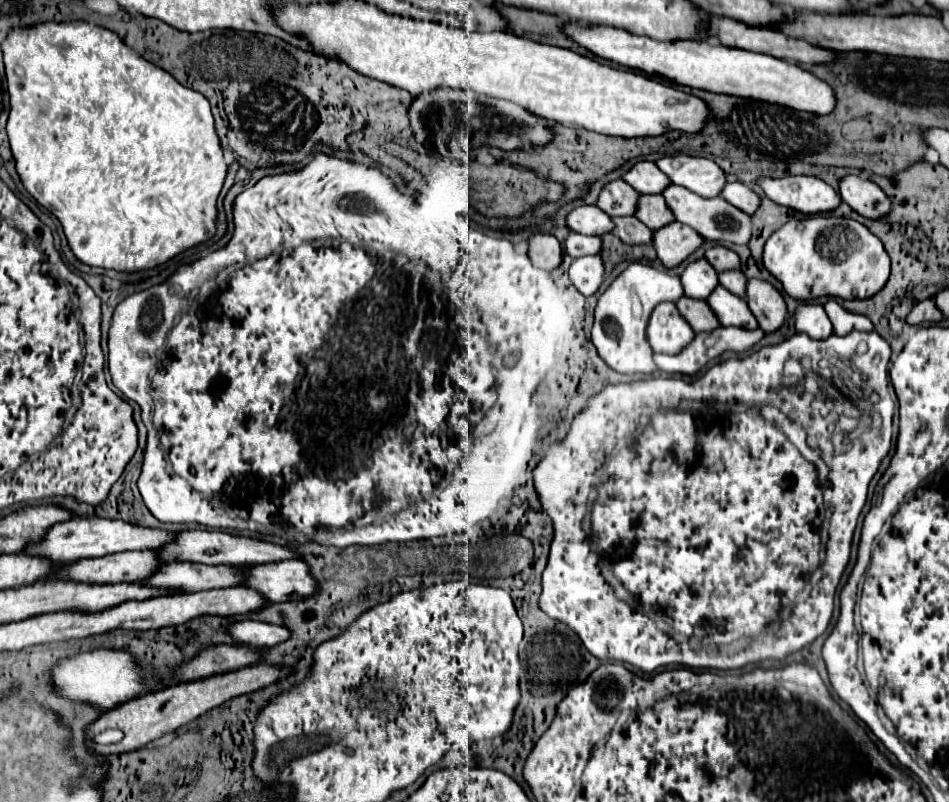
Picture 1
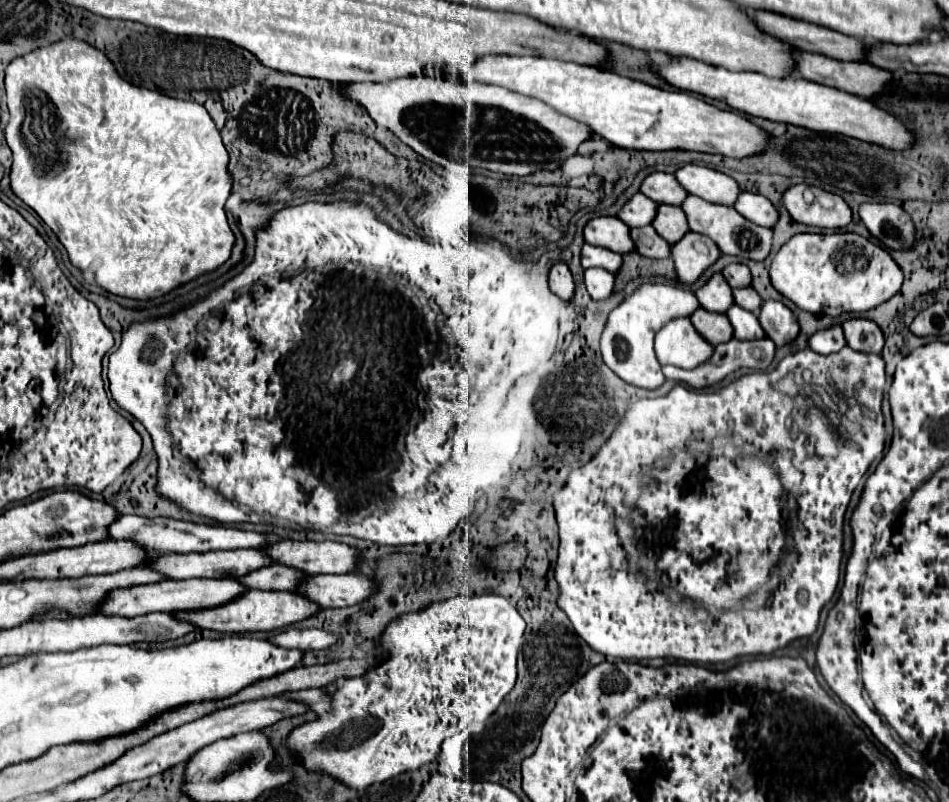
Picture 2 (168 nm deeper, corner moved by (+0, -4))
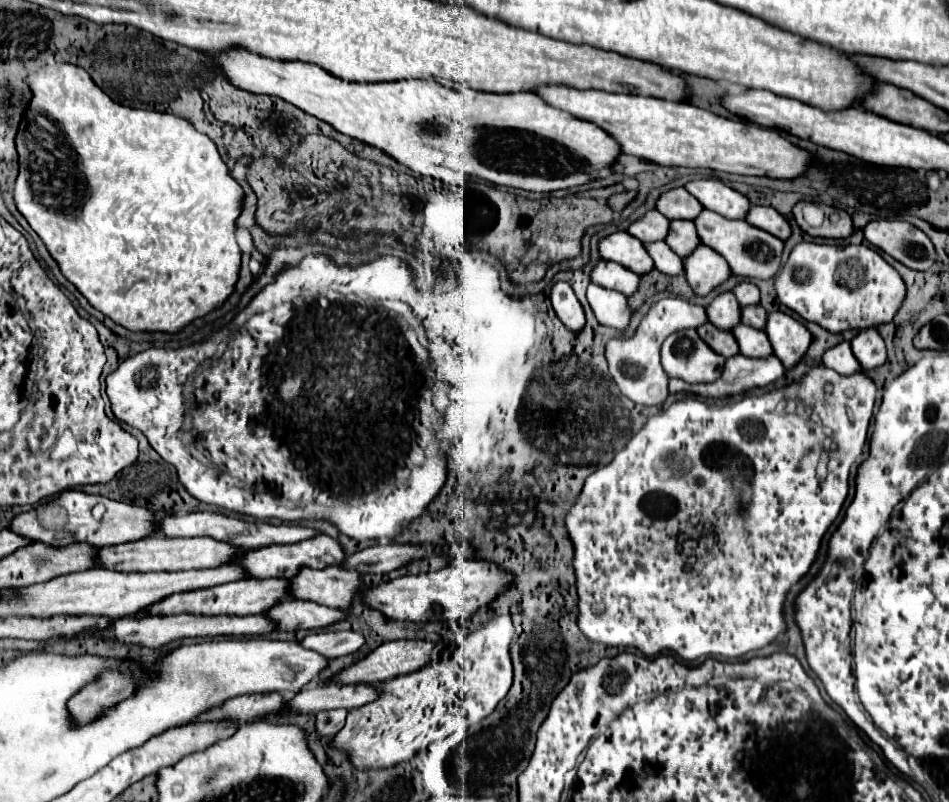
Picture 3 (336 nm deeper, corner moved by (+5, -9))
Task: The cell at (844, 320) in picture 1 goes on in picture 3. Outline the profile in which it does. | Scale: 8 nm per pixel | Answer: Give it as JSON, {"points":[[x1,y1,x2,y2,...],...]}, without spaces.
{"points":[[868,328,868,330,860,330,854,338,852,338,852,352,858,358,860,366,864,370,872,370,880,364,886,362,886,348,884,348,884,340,882,336,876,332,876,328]]}

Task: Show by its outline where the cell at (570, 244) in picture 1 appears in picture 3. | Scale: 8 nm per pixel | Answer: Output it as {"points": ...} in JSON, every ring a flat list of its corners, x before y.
{"points":[[608,260,596,262,594,270,590,272,590,280,598,286,618,290,624,296,634,294,634,290,638,288,638,274,636,272,624,268,616,262,608,262]]}

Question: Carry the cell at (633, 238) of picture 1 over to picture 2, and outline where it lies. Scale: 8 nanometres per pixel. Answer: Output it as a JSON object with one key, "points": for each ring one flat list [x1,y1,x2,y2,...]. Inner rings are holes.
{"points":[[653,227,637,229,637,231,633,231,633,237,635,237,637,253,641,253,645,257,651,257,651,259,667,259,669,253,671,253,671,245,661,235,657,235,657,231],[635,233,641,233,641,235,635,237]]}

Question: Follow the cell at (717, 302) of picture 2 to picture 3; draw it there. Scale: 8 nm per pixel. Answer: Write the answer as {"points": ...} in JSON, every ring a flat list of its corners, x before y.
{"points":[[724,292,706,306,706,314,716,328,732,330,740,322,740,304,732,292]]}

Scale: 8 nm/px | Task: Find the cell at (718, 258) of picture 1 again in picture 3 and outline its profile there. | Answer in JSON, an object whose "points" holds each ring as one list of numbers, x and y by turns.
{"points":[[740,282,734,286,734,296,738,298,740,306,750,306,750,304,758,304,760,302,760,292,752,282]]}

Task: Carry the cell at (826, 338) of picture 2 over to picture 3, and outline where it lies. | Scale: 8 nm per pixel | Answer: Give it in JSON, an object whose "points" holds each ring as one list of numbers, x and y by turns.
{"points":[[840,342,832,348,828,348,822,354,822,364,840,372,840,374,854,374,854,370,860,370,858,360,854,358,848,342]]}

